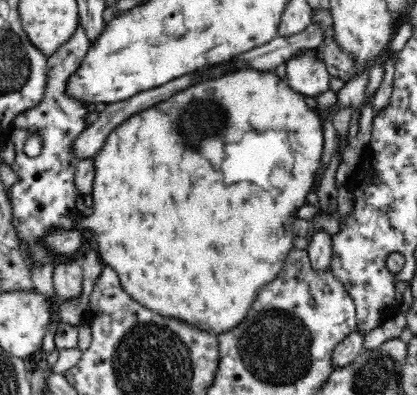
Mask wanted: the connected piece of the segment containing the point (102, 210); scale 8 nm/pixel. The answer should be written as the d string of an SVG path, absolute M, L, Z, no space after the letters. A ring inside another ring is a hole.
M255 69L235 70L230 72L230 75L224 75L224 77L218 77L218 79L210 79L210 81L198 83L198 85L194 85L190 89L184 89L184 91L172 95L166 101L160 101L160 103L156 103L156 105L152 105L152 107L148 107L144 111L138 111L138 113L125 119L124 123L114 127L114 131L106 136L104 145L93 157L92 214L90 216L83 215L76 225L81 230L87 228L92 229L96 233L100 258L106 265L116 270L122 282L122 288L134 300L141 302L146 308L153 309L154 312L184 318L187 322L193 322L194 325L202 326L203 329L212 329L218 334L224 333L226 330L234 329L238 322L242 321L242 318L250 309L250 304L258 295L258 290L278 275L279 269L286 259L286 254L293 248L292 240L295 233L292 224L294 219L296 219L296 211L303 205L306 205L305 197L308 188L314 182L314 175L320 166L319 161L322 157L323 144L322 121L319 121L317 113L314 113L309 108L305 102L305 96L294 91L285 78L276 76L274 72ZM268 124L272 129L290 131L288 133L288 145L290 145L290 151L294 155L292 183L290 183L290 187L286 187L286 191L282 191L274 199L272 199L272 195L270 197L266 195L266 199L260 199L260 195L240 195L240 187L238 189L236 187L228 187L224 183L224 177L222 177L222 171L220 171L220 163L228 157L228 153L224 151L224 141L228 141L230 137L236 139L236 135L244 137L246 131L262 131L264 133L264 125Z

